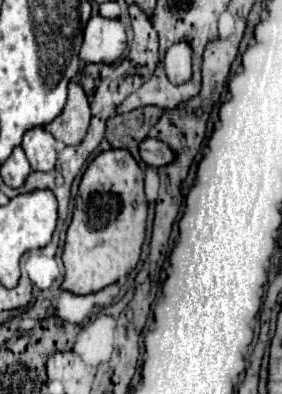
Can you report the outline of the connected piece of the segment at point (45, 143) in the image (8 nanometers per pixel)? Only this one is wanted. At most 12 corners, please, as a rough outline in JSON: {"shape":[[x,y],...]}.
{"shape":[[45,128],[23,136],[23,150],[33,170],[51,170],[57,140]]}

